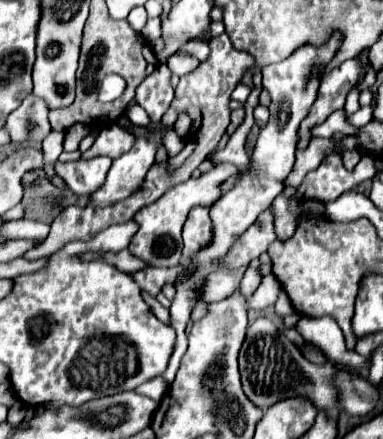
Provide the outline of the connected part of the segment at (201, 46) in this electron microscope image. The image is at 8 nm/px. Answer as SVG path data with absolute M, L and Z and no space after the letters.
M201 41L201 43L189 43L187 47L183 47L183 51L191 51L199 61L205 61L209 57L209 43Z

